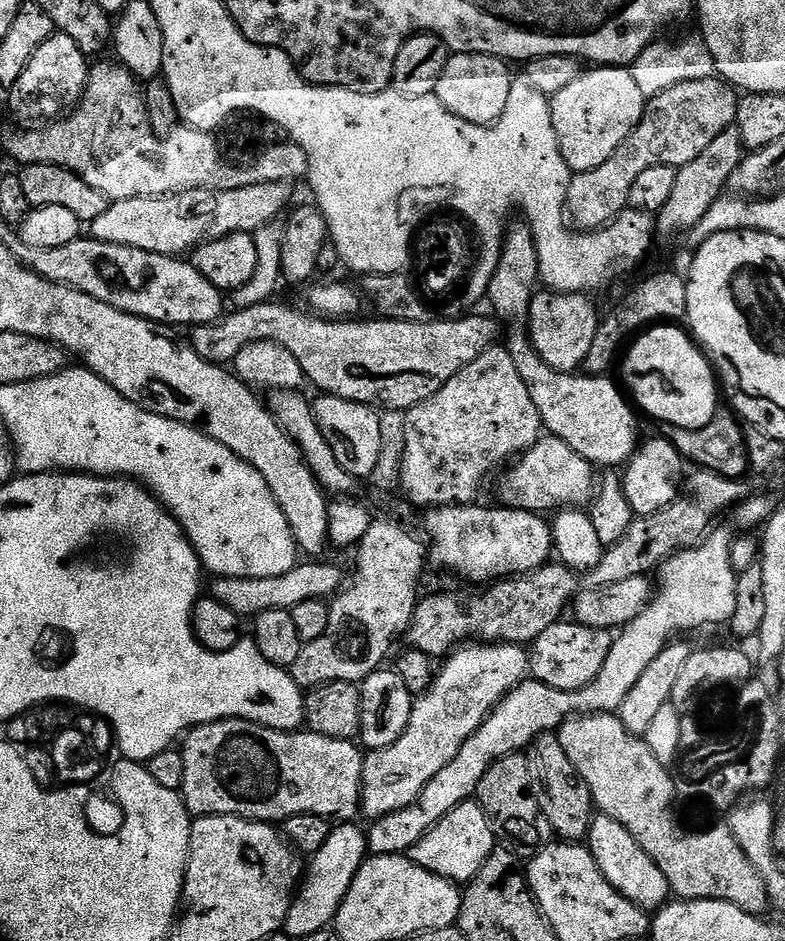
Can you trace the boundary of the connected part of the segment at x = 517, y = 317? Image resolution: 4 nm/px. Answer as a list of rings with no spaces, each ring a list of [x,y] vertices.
[[[527,223],[514,224],[507,229],[502,258],[498,258],[498,270],[494,270],[494,278],[490,278],[487,294],[487,299],[492,300],[492,308],[496,311],[497,318],[508,327],[503,343],[510,358],[514,358],[514,366],[522,382],[526,382],[526,390],[534,401],[535,415],[539,423],[540,420],[544,423],[543,431],[549,436],[562,438],[562,442],[566,442],[570,450],[578,450],[578,454],[582,454],[582,458],[586,458],[597,469],[619,469],[632,459],[642,440],[640,428],[636,425],[636,416],[632,413],[633,405],[622,391],[621,385],[607,380],[607,375],[571,376],[568,373],[571,371],[561,370],[545,362],[532,347],[528,315],[540,284],[538,246]]]

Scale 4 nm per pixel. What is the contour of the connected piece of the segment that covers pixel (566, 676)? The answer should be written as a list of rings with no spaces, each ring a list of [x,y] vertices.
[[[557,622],[550,625],[530,646],[528,667],[531,679],[542,682],[546,686],[554,686],[554,690],[582,690],[598,678],[606,654],[610,654],[613,633],[606,628],[591,628],[575,622]]]

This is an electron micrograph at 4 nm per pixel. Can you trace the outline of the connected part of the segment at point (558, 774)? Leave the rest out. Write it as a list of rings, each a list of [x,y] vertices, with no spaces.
[[[544,732],[536,737],[533,744],[526,749],[530,766],[530,786],[542,814],[550,822],[553,833],[564,842],[584,842],[592,825],[594,805],[590,786],[574,770],[574,762],[566,758],[562,742],[556,732]]]

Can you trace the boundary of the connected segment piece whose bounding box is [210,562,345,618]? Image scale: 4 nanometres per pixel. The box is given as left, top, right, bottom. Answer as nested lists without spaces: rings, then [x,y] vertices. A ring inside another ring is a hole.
[[[300,562],[286,574],[278,578],[230,578],[217,576],[211,582],[210,594],[222,606],[230,606],[234,614],[241,618],[255,618],[266,614],[266,610],[291,610],[298,602],[328,600],[341,591],[345,583],[344,576],[332,564],[324,562]],[[308,563],[308,564],[304,564]],[[344,580],[344,581],[343,581]],[[341,583],[341,584],[340,584]]]

